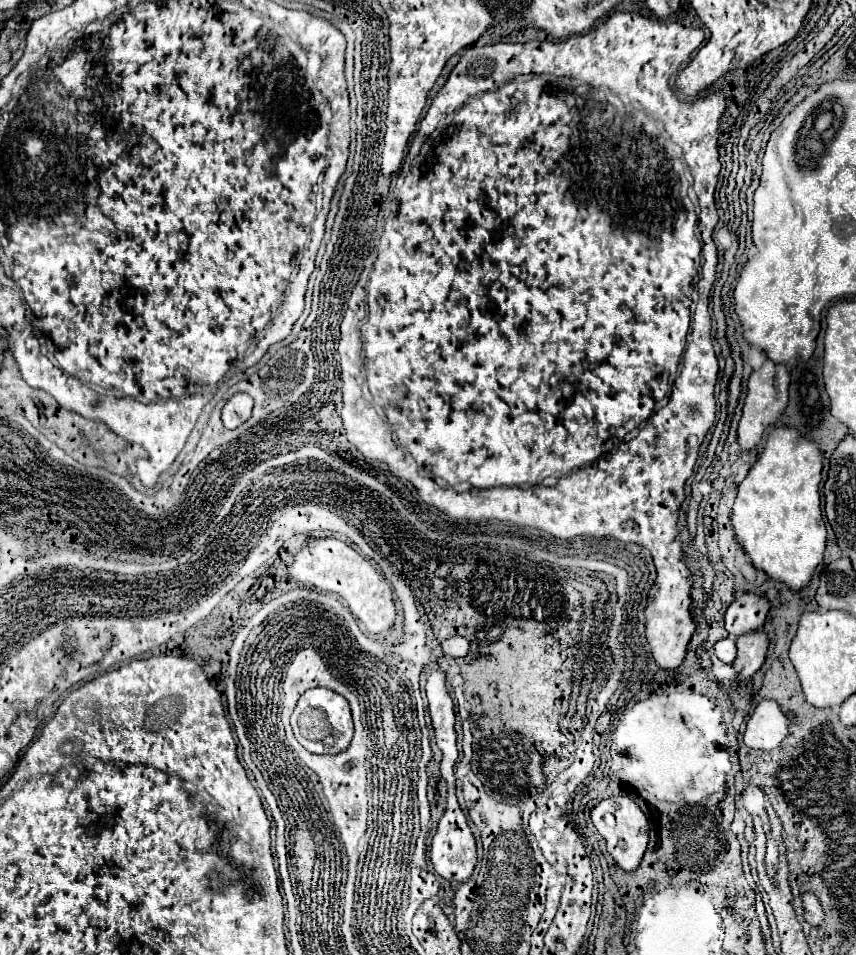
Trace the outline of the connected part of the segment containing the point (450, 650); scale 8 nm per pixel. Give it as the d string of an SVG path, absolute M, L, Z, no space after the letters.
M454 636L454 638L446 638L442 642L442 650L446 656L452 656L452 658L464 658L468 654L468 648L470 648L470 642L462 636Z

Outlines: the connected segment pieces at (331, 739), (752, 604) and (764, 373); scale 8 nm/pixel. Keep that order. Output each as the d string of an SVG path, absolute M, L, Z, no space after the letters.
M330 688L306 690L298 700L290 722L294 728L296 740L314 754L338 754L346 750L354 732L348 700Z
M742 594L724 612L724 628L734 638L752 630L760 630L768 610L770 606L766 598L760 598L756 594Z
M766 360L760 370L750 374L748 396L746 396L746 402L742 408L742 418L740 418L738 432L736 432L736 442L738 442L740 450L756 448L760 444L766 428L772 426L782 416L784 408L788 406L788 384L790 384L790 376L788 376L786 366L774 364L772 360Z

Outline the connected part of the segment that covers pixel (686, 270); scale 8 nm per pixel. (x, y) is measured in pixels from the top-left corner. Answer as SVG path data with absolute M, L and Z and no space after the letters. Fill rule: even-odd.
M614 12L614 14L608 18L608 22L598 24L592 32L586 32L586 34L580 34L580 36L570 36L568 40L560 40L560 42L550 42L550 40L540 40L540 42L538 42L538 40L532 40L532 42L526 42L524 44L496 43L490 44L490 46L480 46L480 48L478 48L478 46L472 46L472 48L468 48L468 50L464 52L464 56L458 60L458 64L454 66L452 74L448 76L444 88L442 88L442 90L436 94L436 98L432 100L432 104L430 104L430 108L428 108L424 120L420 122L418 134L416 134L416 136L412 138L412 142L410 142L408 160L414 158L414 160L426 162L426 166L414 170L414 176L416 176L416 178L414 178L412 182L416 182L416 186L410 184L410 186L412 186L412 188L410 188L410 186L406 184L406 178L404 178L404 188L396 190L396 193L390 192L385 201L380 205L376 229L372 233L369 254L371 255L372 252L376 252L378 258L376 258L376 262L374 261L373 263L373 271L366 265L365 259L363 273L360 275L360 280L358 280L358 284L356 284L356 288L354 288L348 300L348 312L346 312L346 316L344 316L344 326L350 328L350 324L358 324L358 334L360 334L362 349L364 349L362 362L358 362L358 366L356 366L356 368L362 368L362 376L364 376L364 388L362 388L362 394L364 394L364 396L362 396L362 398L386 420L386 424L390 424L390 428L392 428L392 432L394 432L394 440L396 440L396 442L382 442L382 454L374 454L374 456L372 456L372 430L346 430L346 428L344 428L345 432L348 432L348 441L351 444L356 444L356 448L360 448L360 452L364 452L364 456L368 456L368 460L384 462L390 468L390 472L392 472L394 476L401 480L407 480L414 484L416 488L424 486L424 478L430 478L430 480L434 480L442 490L448 490L448 486L450 486L454 492L466 492L466 490L470 490L470 488L476 488L476 492L520 492L520 488L540 488L542 482L544 482L546 478L558 478L558 482L552 486L552 488L560 488L560 508L556 508L556 538L570 540L570 538L574 538L574 536L594 536L594 538L610 536L610 538L616 538L616 540L620 540L620 542L636 542L636 544L642 544L644 548L648 548L653 562L654 560L660 560L660 556L676 556L676 558L682 556L682 544L680 544L680 540L678 540L678 530L676 530L676 516L678 516L678 508L680 508L680 504L682 504L682 500L684 500L684 482L692 476L692 470L694 470L694 464L696 464L696 458L698 458L698 448L700 448L700 444L702 444L702 440L704 440L708 428L714 424L714 416L716 416L714 384L716 384L716 380L718 380L718 360L716 360L716 352L714 352L712 338L710 338L708 294L710 294L712 282L714 282L714 278L716 278L716 264L718 264L718 250L716 250L716 244L714 244L714 240L712 240L712 230L714 230L714 226L716 226L716 222L718 222L716 204L714 204L714 188L716 188L718 174L720 174L721 170L721 163L718 162L718 148L716 148L716 142L718 142L720 118L722 118L722 112L724 112L724 108L726 108L726 94L724 94L724 92L716 92L719 90L713 90L712 86L706 89L709 90L708 96L697 98L697 95L694 98L688 98L688 96L682 94L675 88L679 73L692 61L690 60L690 56L692 52L700 46L702 36L704 36L704 32L702 32L700 28L686 28L686 26L682 26L680 22L646 18L646 16L640 16L638 12ZM690 185L693 186L693 189L696 190L696 194L698 194L698 206L700 206L700 214L698 214L698 222L700 222L700 224L698 224L698 226L700 226L702 244L704 244L704 246L702 246L702 262L704 263L702 263L700 280L695 289L694 282L698 280L698 264L700 264L700 242L698 242L696 230L694 230L694 222L696 222L694 204L692 204L690 198L688 198L688 188L690 188ZM692 301L696 303L696 308L694 308L692 323L688 331L690 304L692 304ZM680 354L682 354L682 360L684 360L684 362L682 362L682 372L678 374L678 378L676 378L676 382L674 382L674 388L672 388L672 394L670 394L670 398L668 398L668 404L666 404L664 408L660 408L656 414L652 414L656 402L660 402L660 400L666 396L668 380L670 380L670 374L678 368ZM644 420L647 420L646 425L638 432L638 436L632 438L632 440L626 440L626 436L628 436L632 430L636 430Z

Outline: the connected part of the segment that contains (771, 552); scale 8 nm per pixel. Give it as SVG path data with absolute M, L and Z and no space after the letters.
M776 428L766 446L738 486L730 522L734 538L750 556L752 564L790 590L808 586L814 568L822 562L826 526L820 510L822 456L820 448L798 436L794 428Z

